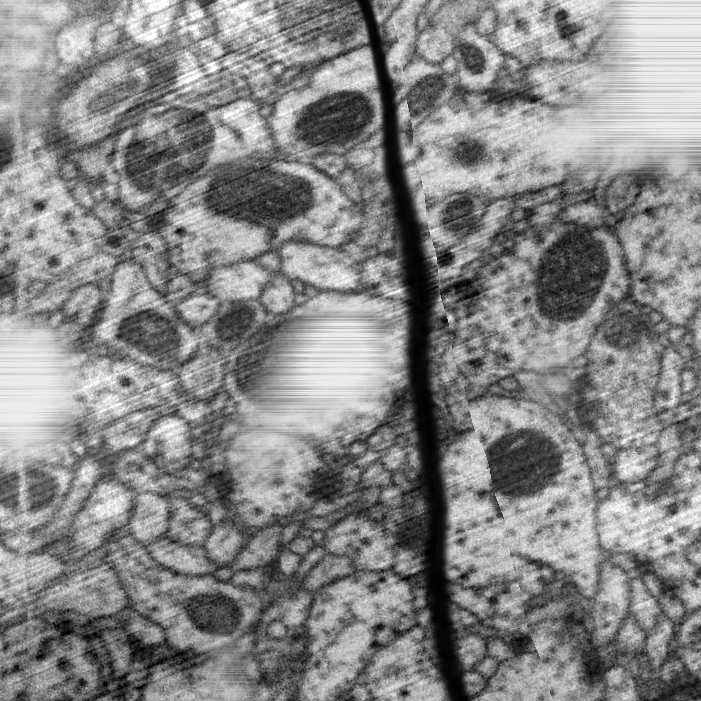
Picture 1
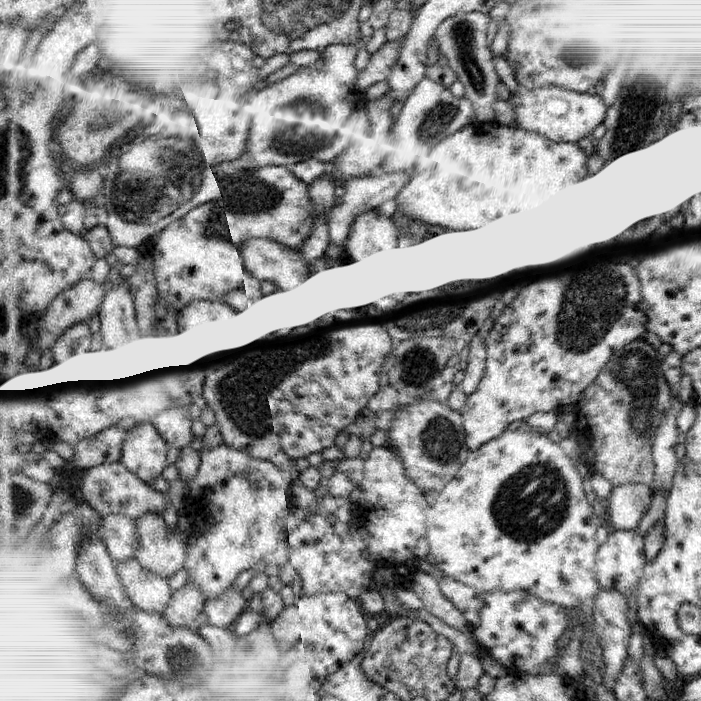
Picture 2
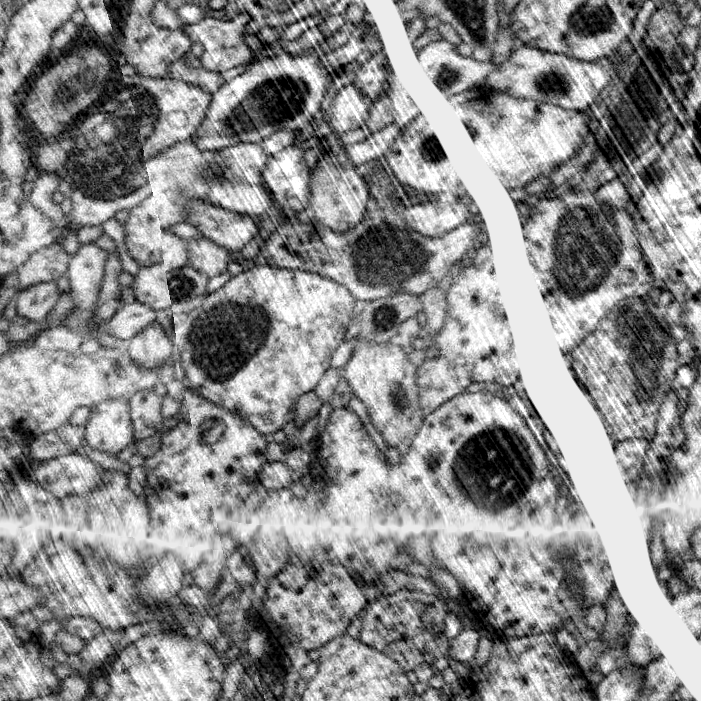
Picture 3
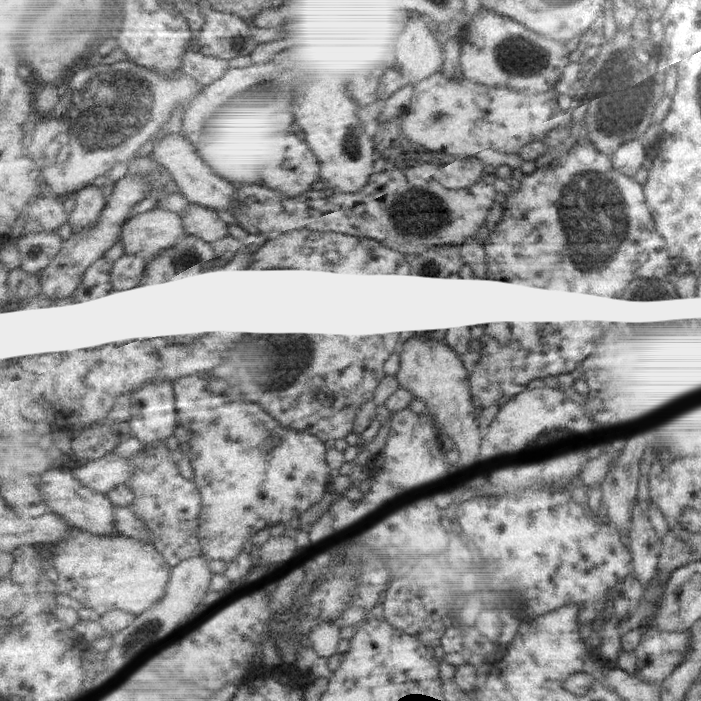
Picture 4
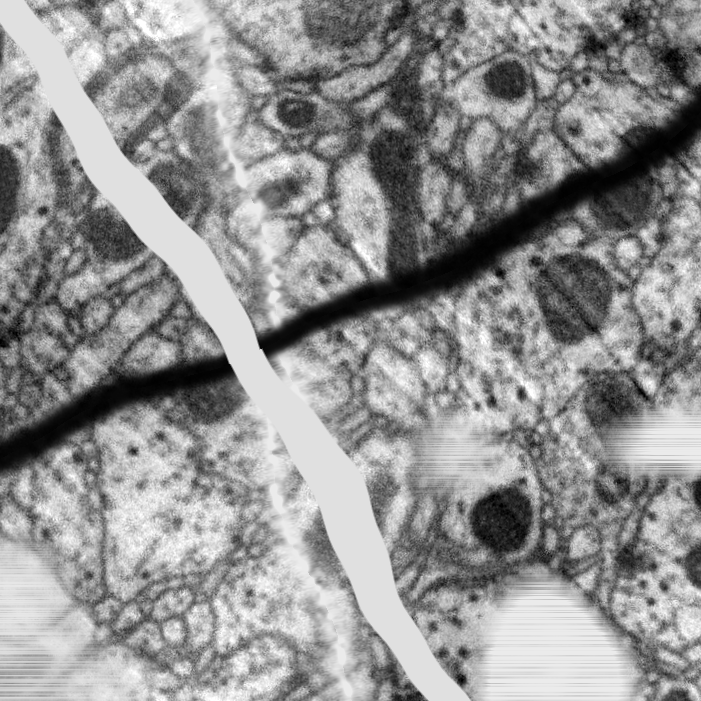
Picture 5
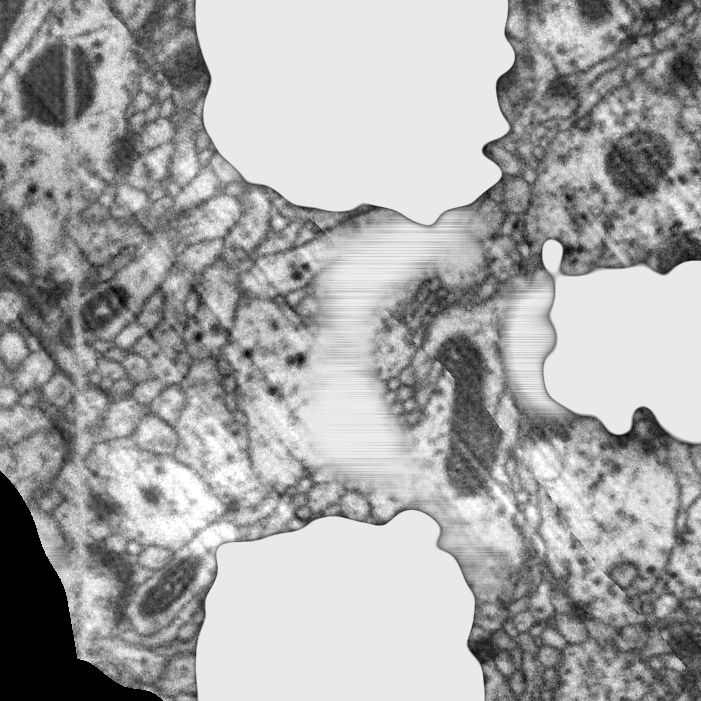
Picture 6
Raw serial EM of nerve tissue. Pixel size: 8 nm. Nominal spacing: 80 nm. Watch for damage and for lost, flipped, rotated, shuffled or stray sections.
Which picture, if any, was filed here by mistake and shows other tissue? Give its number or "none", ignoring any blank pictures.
none

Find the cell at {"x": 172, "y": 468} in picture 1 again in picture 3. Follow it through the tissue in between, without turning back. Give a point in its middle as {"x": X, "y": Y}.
{"x": 110, "y": 429}

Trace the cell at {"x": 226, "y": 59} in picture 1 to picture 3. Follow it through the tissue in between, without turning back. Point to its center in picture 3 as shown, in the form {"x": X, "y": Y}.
{"x": 225, "y": 45}

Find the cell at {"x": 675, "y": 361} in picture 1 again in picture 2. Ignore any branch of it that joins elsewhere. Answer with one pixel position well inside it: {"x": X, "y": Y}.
{"x": 665, "y": 447}

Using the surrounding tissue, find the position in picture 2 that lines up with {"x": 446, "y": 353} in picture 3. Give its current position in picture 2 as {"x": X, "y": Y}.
{"x": 486, "y": 392}

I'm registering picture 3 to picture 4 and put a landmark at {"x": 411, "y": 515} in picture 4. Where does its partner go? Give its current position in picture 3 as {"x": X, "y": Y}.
{"x": 393, "y": 547}

